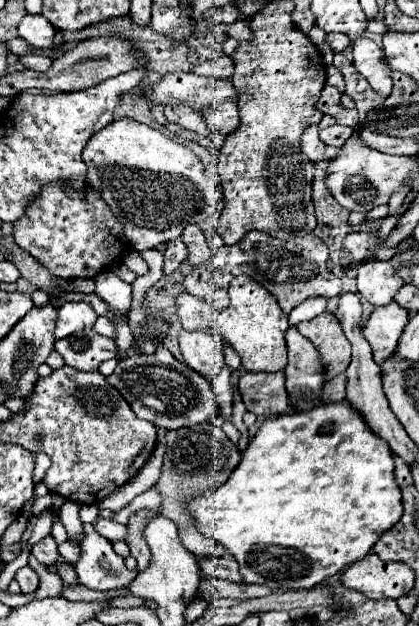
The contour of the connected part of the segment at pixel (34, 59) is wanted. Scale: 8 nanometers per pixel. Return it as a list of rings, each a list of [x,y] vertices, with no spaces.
[[[27,53],[27,55],[19,55],[19,59],[27,69],[33,69],[33,71],[47,71],[51,67],[51,59],[45,55]]]

